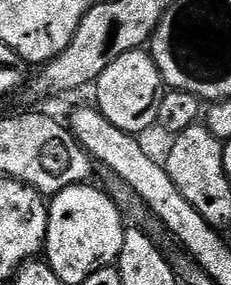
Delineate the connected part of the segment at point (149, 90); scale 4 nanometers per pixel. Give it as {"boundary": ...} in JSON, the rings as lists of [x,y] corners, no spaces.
{"boundary":[[[139,48],[118,55],[108,64],[106,71],[102,71],[100,78],[94,83],[95,89],[95,108],[100,110],[103,117],[110,119],[114,127],[122,127],[122,131],[137,135],[153,124],[156,103],[162,92],[162,82],[151,52]]]}

